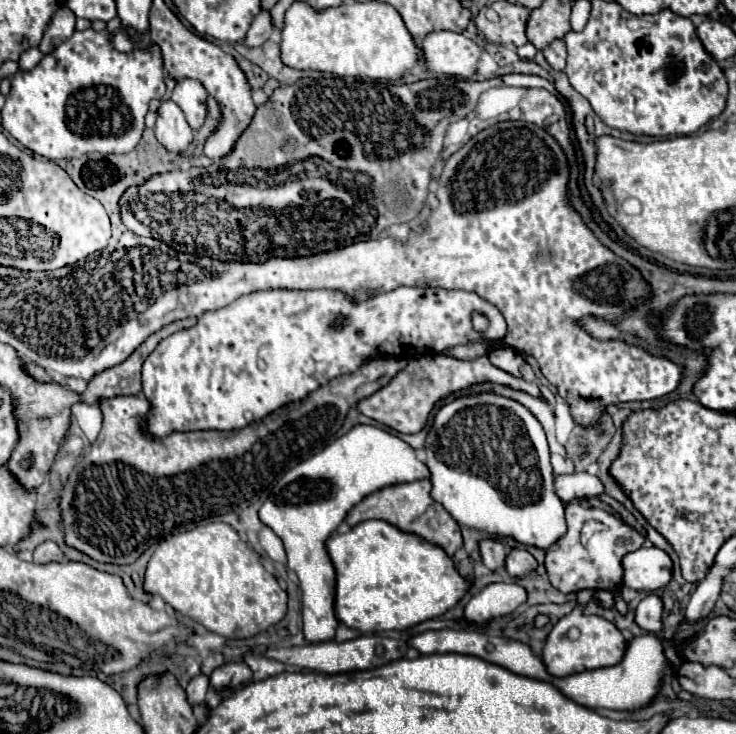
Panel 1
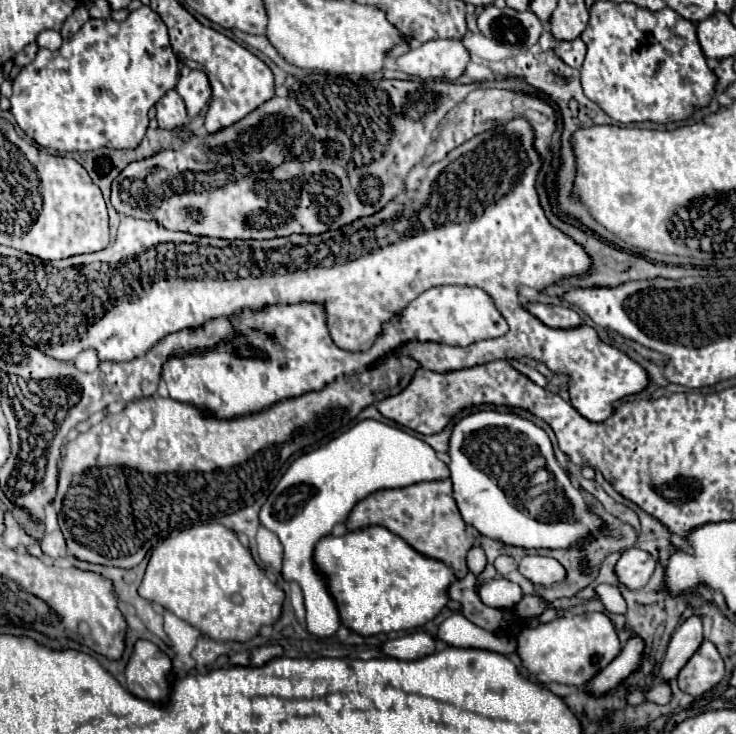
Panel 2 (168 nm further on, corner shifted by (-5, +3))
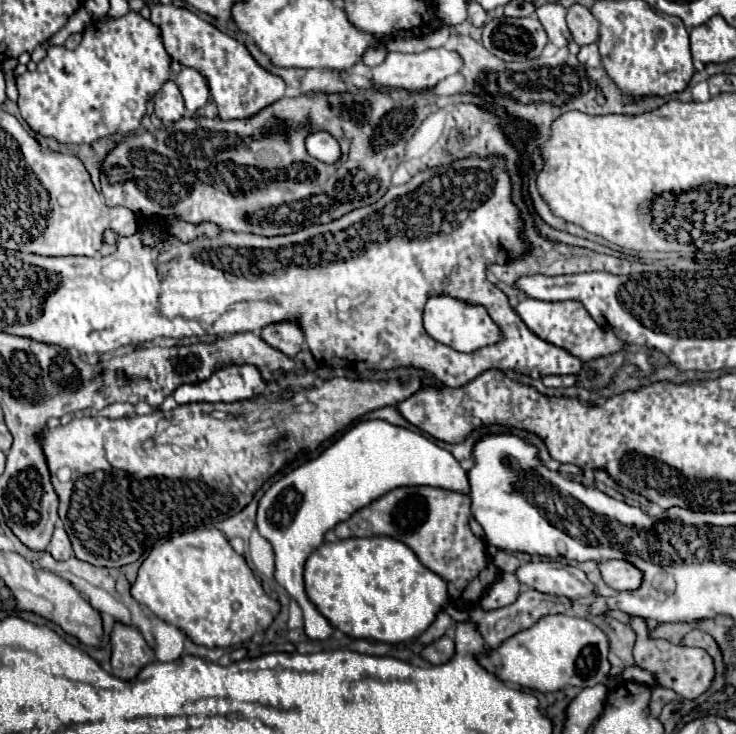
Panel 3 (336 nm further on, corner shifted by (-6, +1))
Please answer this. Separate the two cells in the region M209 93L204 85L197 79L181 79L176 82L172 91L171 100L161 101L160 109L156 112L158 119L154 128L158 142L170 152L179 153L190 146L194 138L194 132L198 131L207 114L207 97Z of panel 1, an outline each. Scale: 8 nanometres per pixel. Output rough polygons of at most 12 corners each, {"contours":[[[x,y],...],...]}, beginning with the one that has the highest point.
{"contours":[[[197,79],[176,82],[171,101],[198,131],[209,93]],[[161,101],[154,128],[170,152],[190,146],[194,130],[174,101]]]}

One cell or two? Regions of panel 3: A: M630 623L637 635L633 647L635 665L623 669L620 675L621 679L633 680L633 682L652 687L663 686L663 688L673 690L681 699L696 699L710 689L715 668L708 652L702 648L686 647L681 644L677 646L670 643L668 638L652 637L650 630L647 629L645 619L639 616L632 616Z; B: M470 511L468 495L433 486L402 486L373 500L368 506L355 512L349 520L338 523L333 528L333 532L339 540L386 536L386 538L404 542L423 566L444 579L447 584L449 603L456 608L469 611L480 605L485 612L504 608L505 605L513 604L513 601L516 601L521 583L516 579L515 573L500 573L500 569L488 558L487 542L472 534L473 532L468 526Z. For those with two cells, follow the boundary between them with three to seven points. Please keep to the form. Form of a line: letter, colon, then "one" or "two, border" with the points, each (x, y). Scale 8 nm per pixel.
A: two, border (635, 665), (646, 670), (657, 684)
B: two, border (501, 573), (484, 592), (478, 602), (479, 604)

